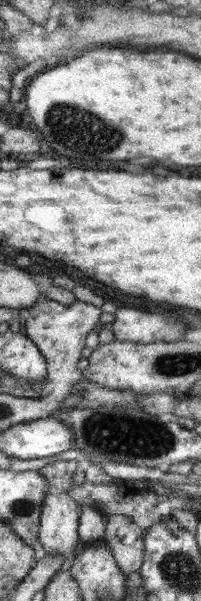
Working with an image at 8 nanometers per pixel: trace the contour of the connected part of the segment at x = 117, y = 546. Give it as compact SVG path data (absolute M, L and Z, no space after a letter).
M123 515L111 516L106 519L106 533L103 540L115 553L119 569L129 575L138 572L145 562L145 536L148 530L141 528Z

